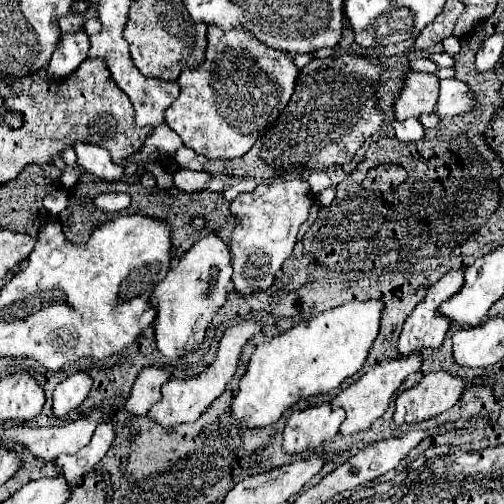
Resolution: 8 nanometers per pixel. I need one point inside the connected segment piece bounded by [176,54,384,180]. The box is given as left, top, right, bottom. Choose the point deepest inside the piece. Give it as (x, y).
(333, 105)

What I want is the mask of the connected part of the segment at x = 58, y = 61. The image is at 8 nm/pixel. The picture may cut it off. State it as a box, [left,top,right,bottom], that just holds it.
[48,30,90,80]

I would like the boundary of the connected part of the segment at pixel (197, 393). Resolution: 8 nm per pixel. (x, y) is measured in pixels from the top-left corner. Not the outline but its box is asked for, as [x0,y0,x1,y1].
[150,320,262,428]

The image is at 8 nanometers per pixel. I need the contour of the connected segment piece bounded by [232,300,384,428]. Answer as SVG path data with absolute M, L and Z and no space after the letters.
M382 300L348 302L298 322L272 340L258 344L232 402L232 416L242 418L250 428L266 426L276 422L298 400L338 388L364 366L380 330L382 310Z

